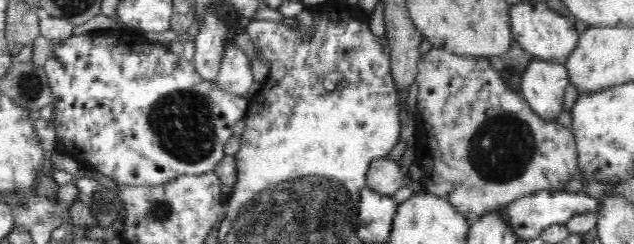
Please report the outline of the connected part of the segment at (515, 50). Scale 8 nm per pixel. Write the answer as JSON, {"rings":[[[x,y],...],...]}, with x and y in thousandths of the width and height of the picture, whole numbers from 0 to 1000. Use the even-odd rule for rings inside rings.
{"rings":[[[809,172],[806,197],[789,230],[770,234],[778,279],[787,295],[790,324],[798,332],[803,361],[812,377],[820,373],[822,311],[838,242],[842,242],[842,230],[831,230],[815,172]]]}

